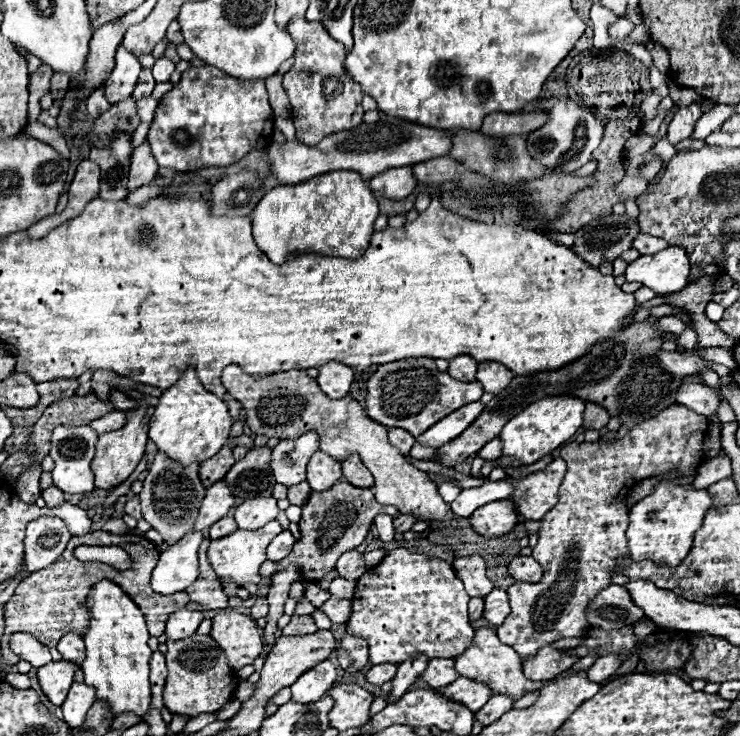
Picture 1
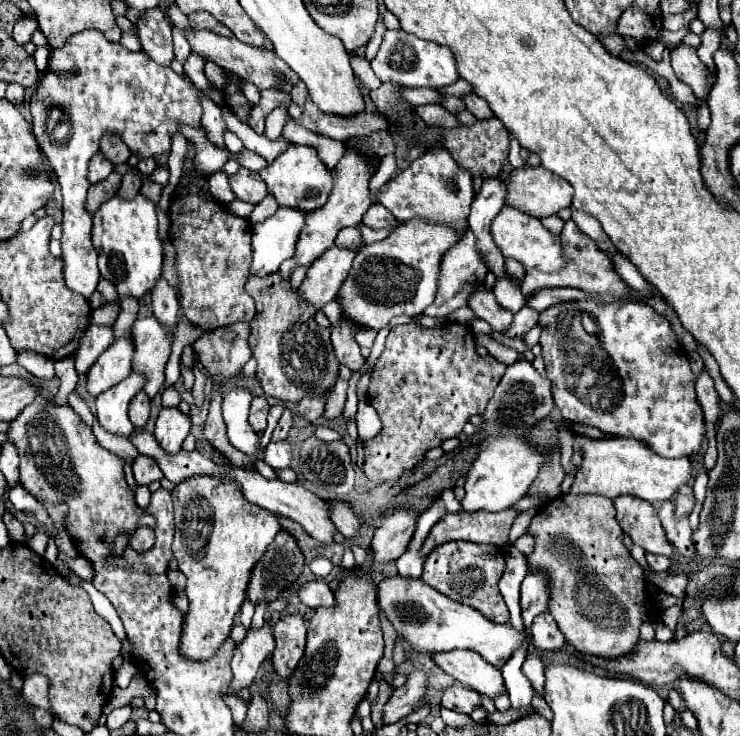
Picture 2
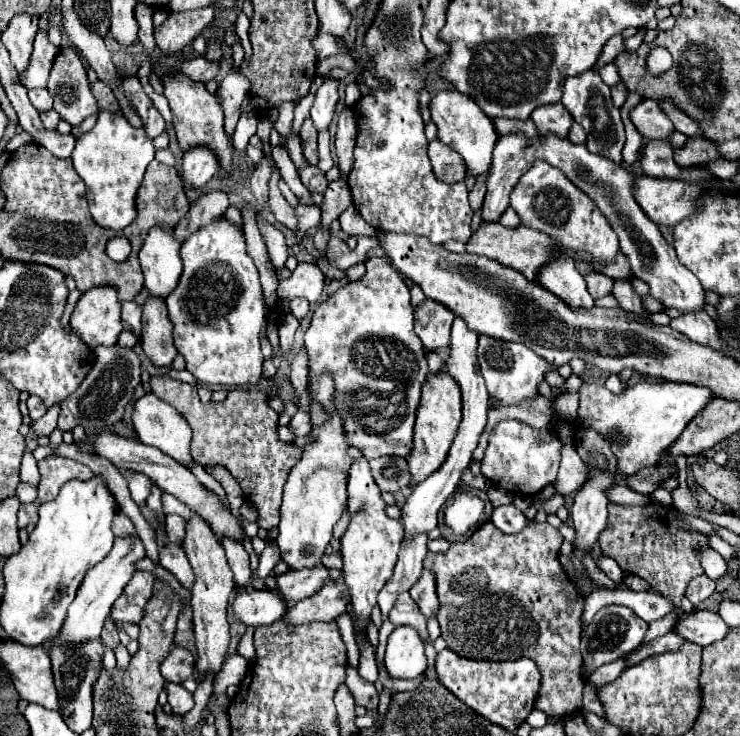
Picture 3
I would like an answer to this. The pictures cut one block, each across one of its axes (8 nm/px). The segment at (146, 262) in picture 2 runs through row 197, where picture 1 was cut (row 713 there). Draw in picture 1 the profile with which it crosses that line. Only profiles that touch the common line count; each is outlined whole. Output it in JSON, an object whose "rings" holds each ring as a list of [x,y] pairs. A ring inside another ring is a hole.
{"rings":[[[102,580],[92,586],[86,606],[90,612],[90,626],[82,636],[86,642],[86,658],[80,664],[84,670],[84,682],[96,688],[96,696],[102,698],[114,716],[122,712],[134,712],[144,716],[150,708],[150,668],[148,660],[152,650],[148,648],[146,620],[134,600],[114,582]]]}

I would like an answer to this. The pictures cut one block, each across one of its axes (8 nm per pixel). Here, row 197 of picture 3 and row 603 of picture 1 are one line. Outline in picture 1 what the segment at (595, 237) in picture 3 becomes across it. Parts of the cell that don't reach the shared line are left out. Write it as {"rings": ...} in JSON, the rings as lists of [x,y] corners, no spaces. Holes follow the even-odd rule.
{"rings":[[[674,404],[674,406],[668,406],[666,410],[662,410],[658,416],[640,422],[640,424],[634,426],[624,438],[620,438],[620,440],[616,440],[616,442],[592,442],[592,444],[588,444],[588,442],[582,442],[582,444],[570,442],[570,444],[566,444],[566,446],[562,448],[562,460],[566,460],[568,470],[566,470],[566,476],[564,476],[564,480],[562,480],[562,484],[560,484],[560,500],[558,500],[558,504],[542,518],[542,526],[540,526],[540,530],[538,530],[538,544],[532,548],[532,558],[534,558],[536,562],[542,564],[542,568],[544,568],[544,578],[542,578],[538,584],[516,582],[516,584],[512,584],[512,586],[506,590],[508,596],[510,596],[510,602],[512,602],[512,614],[510,614],[510,616],[506,618],[506,622],[504,622],[502,626],[498,626],[498,630],[496,630],[498,636],[500,636],[500,640],[502,640],[504,644],[512,646],[512,648],[518,652],[520,660],[532,658],[540,648],[544,648],[544,646],[548,646],[548,644],[560,640],[560,638],[582,638],[582,636],[586,634],[588,622],[586,622],[584,610],[586,610],[586,606],[590,604],[590,598],[594,598],[604,586],[610,586],[610,584],[612,584],[612,582],[610,582],[610,576],[618,572],[618,570],[616,570],[616,560],[622,558],[622,556],[624,556],[624,558],[630,558],[630,556],[628,556],[628,548],[626,548],[626,536],[624,536],[626,526],[628,526],[626,494],[628,494],[630,486],[632,486],[634,482],[638,482],[638,480],[644,480],[644,478],[650,478],[650,476],[654,476],[654,474],[662,474],[662,472],[668,472],[668,470],[678,470],[682,476],[692,476],[692,474],[696,472],[696,468],[702,464],[702,460],[704,460],[704,456],[700,456],[700,452],[702,452],[702,442],[704,442],[706,430],[708,430],[708,418],[706,418],[706,416],[696,414],[694,410],[688,410],[688,408],[682,406],[682,404]]]}

